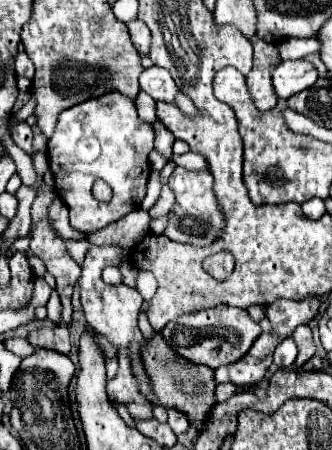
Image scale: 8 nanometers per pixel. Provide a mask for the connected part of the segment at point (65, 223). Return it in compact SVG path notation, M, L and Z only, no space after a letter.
M56 197L52 202L49 215L56 233L60 237L64 237L66 241L70 241L70 239L86 239L86 233L80 233L80 231L70 227L68 208L59 197Z

